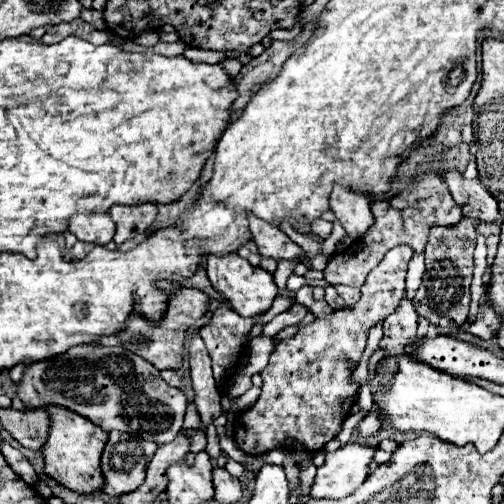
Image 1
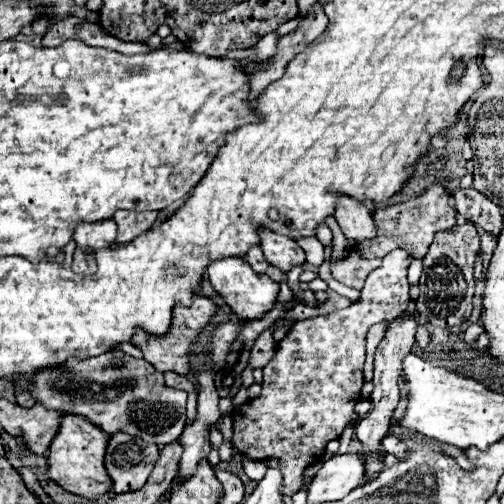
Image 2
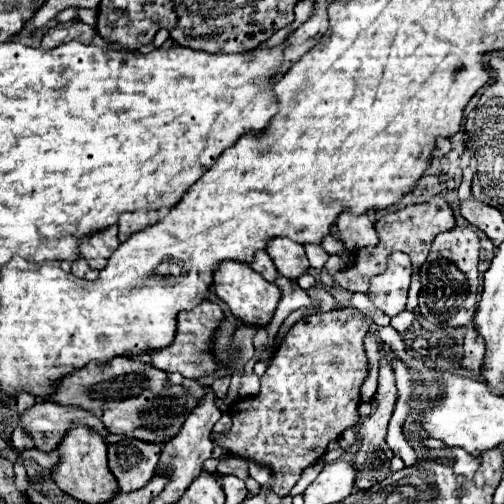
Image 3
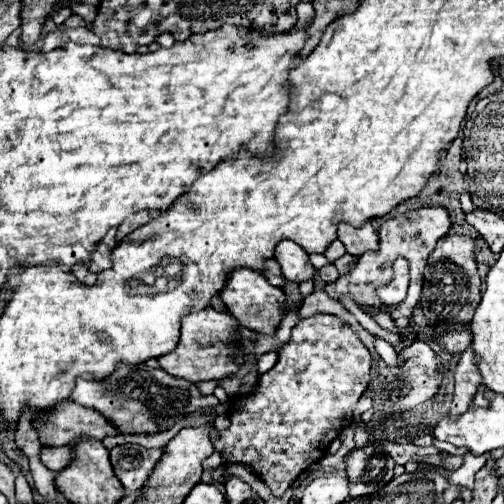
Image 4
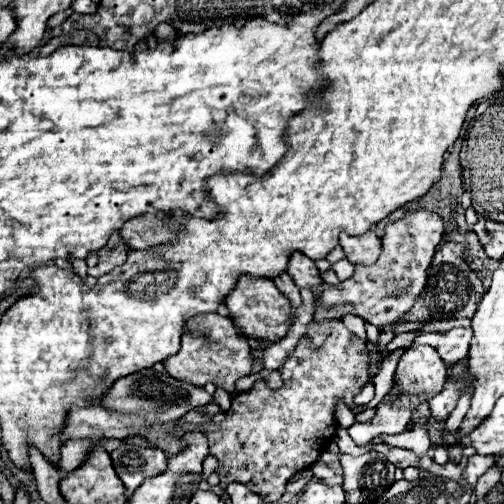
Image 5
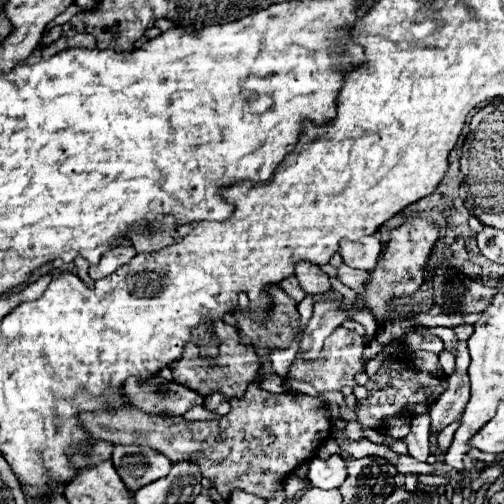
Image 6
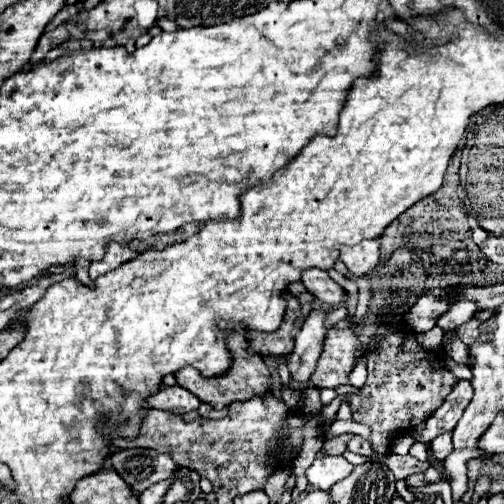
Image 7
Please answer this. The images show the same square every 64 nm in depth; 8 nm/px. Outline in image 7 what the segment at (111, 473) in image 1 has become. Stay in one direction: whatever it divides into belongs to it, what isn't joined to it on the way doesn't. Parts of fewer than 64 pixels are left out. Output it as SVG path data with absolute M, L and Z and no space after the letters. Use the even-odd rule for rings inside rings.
M148 448L116 450L110 456L110 464L134 494L140 494L150 484L166 480L176 470L176 464L170 460L170 456Z

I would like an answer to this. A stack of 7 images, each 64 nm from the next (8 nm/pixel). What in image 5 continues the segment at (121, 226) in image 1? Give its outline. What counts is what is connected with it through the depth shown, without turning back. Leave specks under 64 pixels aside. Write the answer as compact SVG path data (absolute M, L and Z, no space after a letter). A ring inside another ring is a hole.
M142 214L142 216L130 218L120 228L120 238L136 250L138 248L142 250L142 248L148 248L160 242L168 242L172 240L172 236L174 232L166 228L156 214Z

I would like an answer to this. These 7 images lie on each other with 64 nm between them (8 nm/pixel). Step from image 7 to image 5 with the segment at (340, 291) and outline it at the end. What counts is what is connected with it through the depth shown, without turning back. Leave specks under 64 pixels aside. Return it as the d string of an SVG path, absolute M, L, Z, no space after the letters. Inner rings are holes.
M294 250L288 256L288 270L286 272L290 274L290 278L294 280L294 284L298 288L302 288L302 286L318 286L322 282L320 272L314 266L314 262L308 260L308 256L304 256L298 250Z

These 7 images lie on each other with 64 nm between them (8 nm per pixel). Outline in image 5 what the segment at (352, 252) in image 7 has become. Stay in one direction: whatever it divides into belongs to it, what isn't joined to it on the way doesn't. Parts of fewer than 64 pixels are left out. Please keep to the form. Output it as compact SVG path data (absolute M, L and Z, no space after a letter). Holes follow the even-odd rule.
M368 230L360 236L350 236L346 232L340 234L340 246L344 248L346 258L352 264L372 264L380 256L380 238Z

